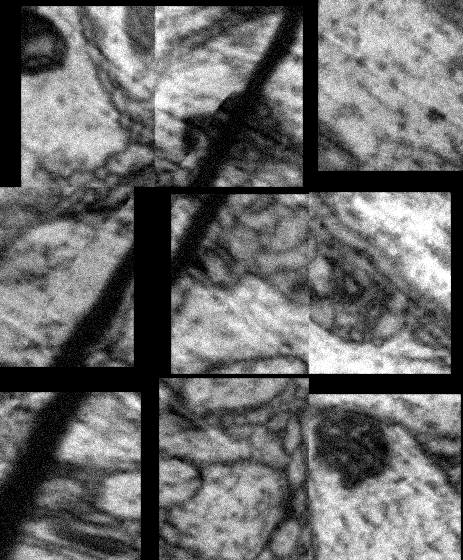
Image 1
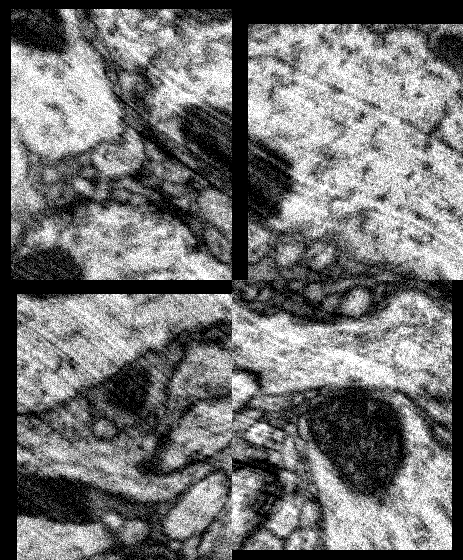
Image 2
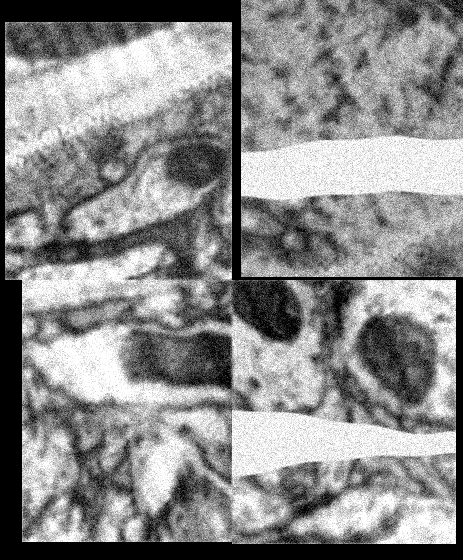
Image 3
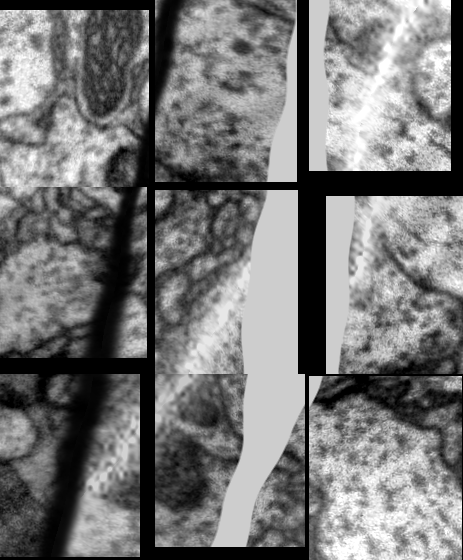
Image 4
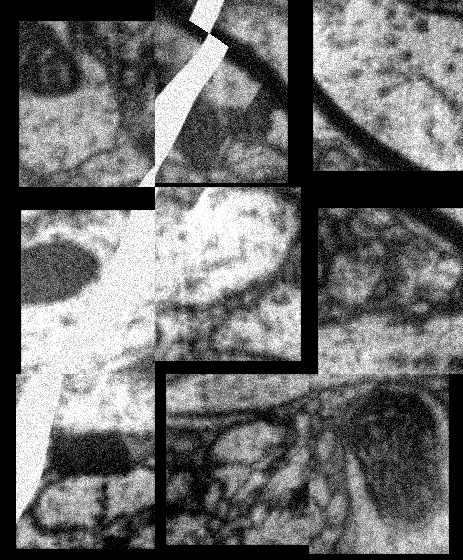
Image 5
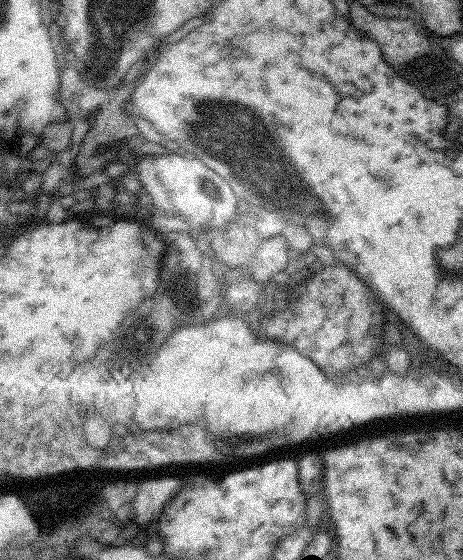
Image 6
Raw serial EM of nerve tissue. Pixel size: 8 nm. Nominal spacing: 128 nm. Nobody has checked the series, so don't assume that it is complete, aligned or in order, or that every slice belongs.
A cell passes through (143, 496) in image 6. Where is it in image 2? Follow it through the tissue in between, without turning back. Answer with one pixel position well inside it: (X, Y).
(202, 503)

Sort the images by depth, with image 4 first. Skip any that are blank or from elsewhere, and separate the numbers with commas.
4, 6, 1, 2, 5, 3

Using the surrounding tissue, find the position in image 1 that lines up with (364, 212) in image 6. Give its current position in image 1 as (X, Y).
(404, 159)

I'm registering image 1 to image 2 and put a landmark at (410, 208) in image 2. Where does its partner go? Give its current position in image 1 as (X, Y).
(426, 166)

